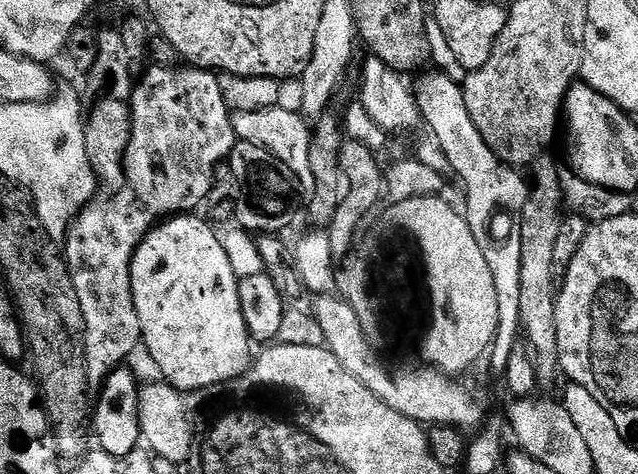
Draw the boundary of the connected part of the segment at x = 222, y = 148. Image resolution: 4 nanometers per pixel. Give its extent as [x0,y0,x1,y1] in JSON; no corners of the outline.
[64,64,236,388]

